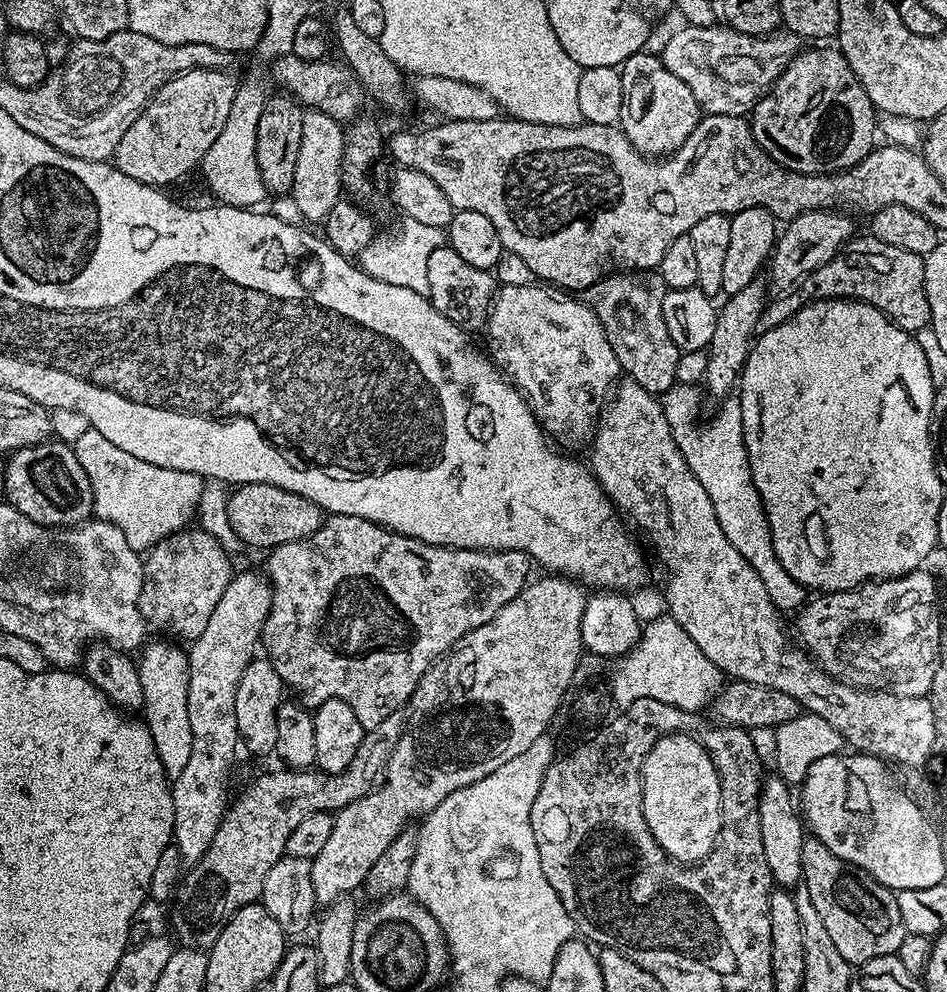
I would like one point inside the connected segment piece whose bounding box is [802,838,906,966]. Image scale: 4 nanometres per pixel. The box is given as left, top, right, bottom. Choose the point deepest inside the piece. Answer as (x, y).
(862, 916)

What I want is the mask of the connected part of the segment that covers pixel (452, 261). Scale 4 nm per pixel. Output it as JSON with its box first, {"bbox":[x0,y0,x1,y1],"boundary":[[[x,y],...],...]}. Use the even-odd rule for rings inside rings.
{"bbox":[426,246,498,330],"boundary":[[[445,246],[430,254],[426,278],[430,278],[428,299],[451,324],[457,324],[465,330],[485,327],[492,301],[498,291],[498,281],[492,272],[470,266],[470,262],[465,262],[459,254],[454,254],[452,248]]]}

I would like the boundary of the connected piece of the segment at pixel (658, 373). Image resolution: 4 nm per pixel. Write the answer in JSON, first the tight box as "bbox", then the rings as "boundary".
{"bbox":[582,270,682,394],"boundary":[[[625,270],[605,276],[582,292],[584,303],[594,310],[606,330],[623,375],[653,394],[663,394],[675,386],[682,359],[680,348],[666,330],[666,318],[662,318],[665,291],[666,285],[655,271]]]}

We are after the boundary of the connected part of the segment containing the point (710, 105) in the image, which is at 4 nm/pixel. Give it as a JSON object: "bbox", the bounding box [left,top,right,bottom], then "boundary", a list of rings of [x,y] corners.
{"bbox":[658,26,801,117],"boundary":[[[680,26],[658,55],[670,74],[690,86],[690,94],[705,113],[747,117],[801,48],[800,37],[787,30],[770,36],[747,36],[727,26]]]}

